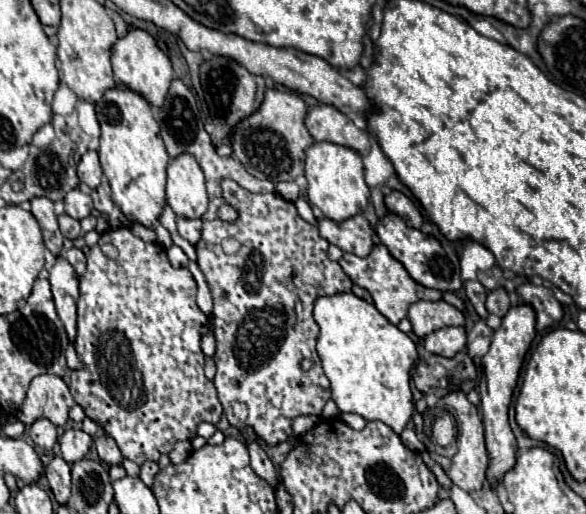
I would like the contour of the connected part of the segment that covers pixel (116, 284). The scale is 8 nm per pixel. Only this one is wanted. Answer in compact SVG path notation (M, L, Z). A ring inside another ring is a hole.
M126 226L104 232L98 244L86 250L86 260L88 268L80 278L78 336L74 344L84 368L72 372L70 392L76 404L84 408L86 416L114 438L124 458L138 466L148 460L158 462L158 458L168 454L176 442L192 440L202 422L216 426L222 416L222 404L218 402L214 382L204 374L200 330L206 316L196 304L194 276L190 270L174 270L164 246L140 240ZM106 242L118 248L120 254L116 260L102 254L100 246Z

